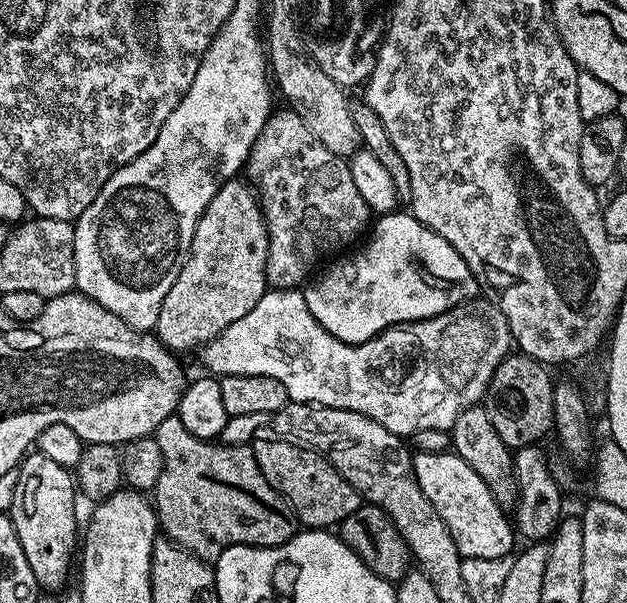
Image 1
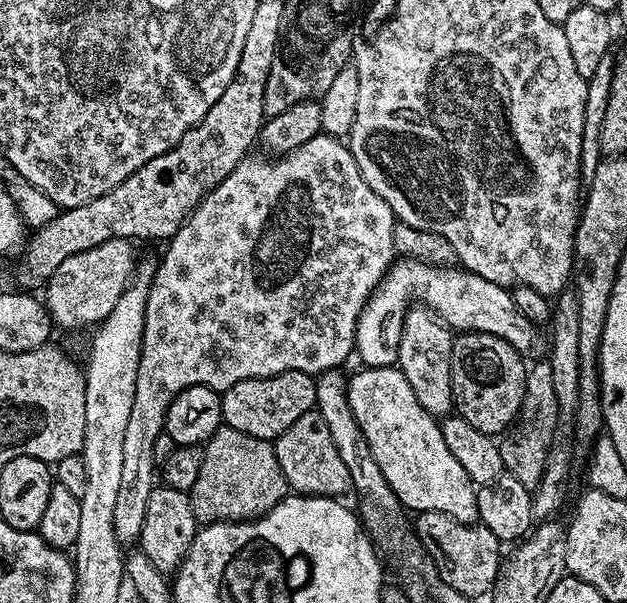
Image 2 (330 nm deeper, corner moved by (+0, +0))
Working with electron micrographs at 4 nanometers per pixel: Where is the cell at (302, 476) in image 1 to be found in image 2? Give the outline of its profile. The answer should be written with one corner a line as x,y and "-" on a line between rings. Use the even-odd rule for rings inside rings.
318,411
302,414
291,426
274,441
278,454
278,466
282,466
282,474
286,474
286,482
293,493
302,496
331,496
344,498
347,492
353,491
350,470
342,462
338,454
338,446
334,446
334,438
330,435
330,426
326,426
326,418

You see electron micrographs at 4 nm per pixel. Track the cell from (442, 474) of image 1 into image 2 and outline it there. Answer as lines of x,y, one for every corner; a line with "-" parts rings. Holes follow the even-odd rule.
364,366
359,370
346,380
350,410
370,446
374,462
378,462
378,470
386,474
386,482
390,482
390,490
394,490
400,503
416,514
441,512
463,524
477,523
477,485
450,454
437,417
431,416
422,402
414,398
414,390
410,390
410,382
406,382
399,367

